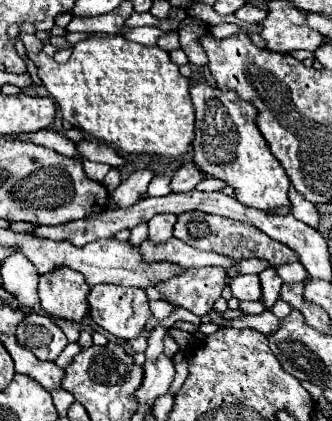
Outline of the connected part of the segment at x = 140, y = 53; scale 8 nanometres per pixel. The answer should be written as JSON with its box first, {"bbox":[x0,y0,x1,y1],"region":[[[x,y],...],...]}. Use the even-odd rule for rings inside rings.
{"bbox":[20,34,194,156],"region":[[[20,34],[26,46],[28,58],[36,64],[38,76],[42,78],[46,90],[58,102],[62,116],[74,128],[80,128],[98,140],[112,144],[128,154],[162,154],[162,156],[182,156],[194,140],[194,108],[190,100],[190,82],[180,74],[178,66],[170,60],[168,52],[158,46],[144,46],[128,42],[122,36],[94,34],[72,46],[70,60],[58,64],[52,56],[44,54],[44,42],[32,34]]]}

